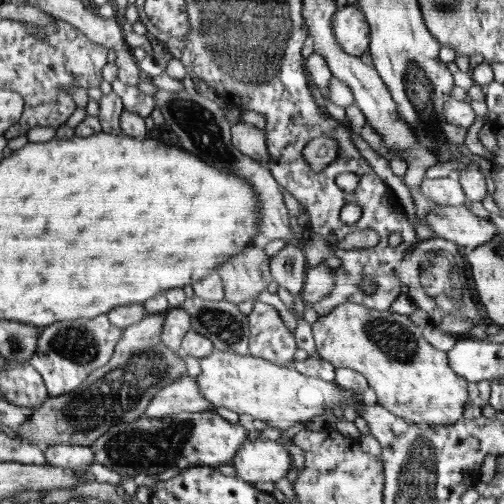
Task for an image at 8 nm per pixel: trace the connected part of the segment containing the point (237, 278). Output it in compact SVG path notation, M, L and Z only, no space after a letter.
M246 245L240 253L230 257L217 269L223 280L226 294L223 298L234 304L245 300L257 300L274 278L271 276L270 257L264 248Z

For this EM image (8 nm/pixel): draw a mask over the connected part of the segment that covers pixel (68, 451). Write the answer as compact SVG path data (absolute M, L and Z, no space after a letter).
M49 445L44 447L46 461L52 466L72 468L76 472L88 472L94 464L94 453L91 447L70 445Z

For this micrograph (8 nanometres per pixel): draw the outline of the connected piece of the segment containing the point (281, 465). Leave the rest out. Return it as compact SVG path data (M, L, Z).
M254 435L240 445L230 464L245 482L276 483L287 476L291 462L292 457L283 444Z

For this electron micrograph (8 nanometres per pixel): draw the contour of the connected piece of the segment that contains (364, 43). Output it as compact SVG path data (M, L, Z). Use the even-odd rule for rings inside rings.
M356 4L337 10L331 19L331 30L337 46L340 46L345 54L361 57L369 50L369 25Z

